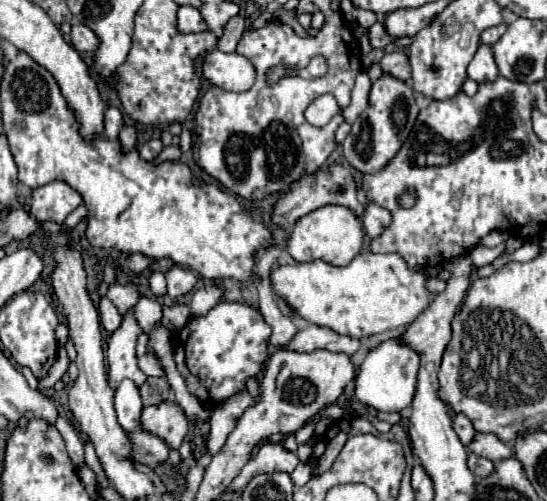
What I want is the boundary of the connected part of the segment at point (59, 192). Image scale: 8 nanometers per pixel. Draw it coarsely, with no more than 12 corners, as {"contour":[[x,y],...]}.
{"contour":[[65,181],[33,191],[31,215],[63,223],[83,203]]}

